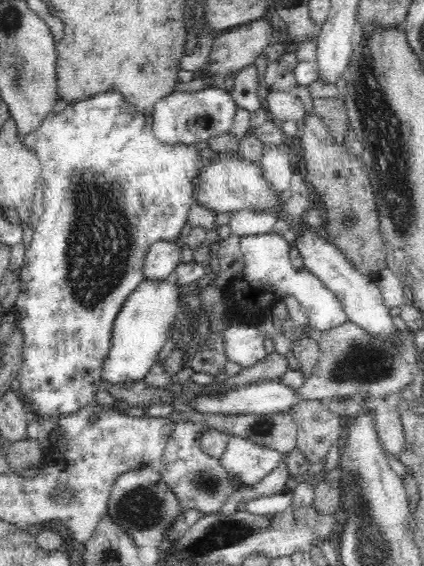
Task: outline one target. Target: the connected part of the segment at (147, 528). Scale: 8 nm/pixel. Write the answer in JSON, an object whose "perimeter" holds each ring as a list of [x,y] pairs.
{"perimeter":[[[148,466],[130,468],[118,475],[109,495],[106,514],[111,514],[119,521],[124,532],[132,536],[136,547],[154,546],[156,548],[161,547],[165,527],[170,527],[180,512],[179,499],[163,480],[159,468]]]}

